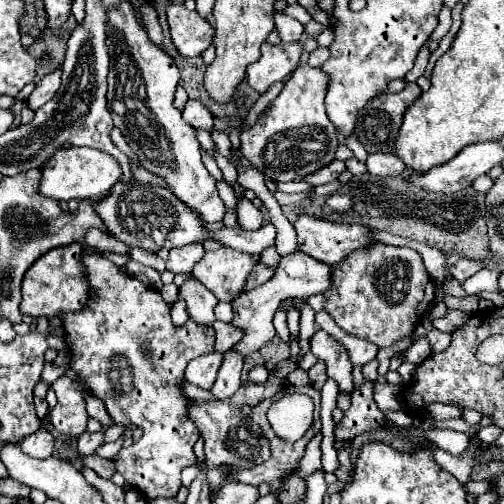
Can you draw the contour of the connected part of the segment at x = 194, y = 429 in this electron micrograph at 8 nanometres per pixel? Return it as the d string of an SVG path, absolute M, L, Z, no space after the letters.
M98 250L84 252L82 266L86 282L92 290L88 304L80 312L68 312L60 316L66 332L66 346L70 350L70 368L76 370L80 382L84 382L94 396L106 404L106 410L116 424L132 422L142 430L142 438L132 446L124 446L114 458L116 470L126 478L126 482L146 496L146 502L156 498L176 498L182 486L180 472L196 462L194 444L200 438L200 430L188 414L190 398L182 390L184 368L196 356L214 352L214 330L192 320L188 320L184 326L174 326L170 320L172 304L168 304L158 290L152 290L140 280L122 272Z

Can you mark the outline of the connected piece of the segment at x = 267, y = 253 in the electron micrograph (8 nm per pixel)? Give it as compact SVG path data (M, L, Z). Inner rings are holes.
M270 246L270 248L266 248L262 254L258 254L258 262L262 262L266 268L274 268L274 270L278 270L280 254L276 252L274 246Z

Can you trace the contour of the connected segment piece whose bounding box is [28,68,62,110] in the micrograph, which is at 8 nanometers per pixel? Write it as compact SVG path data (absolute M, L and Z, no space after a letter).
M56 68L54 72L46 74L46 76L36 84L34 92L32 92L30 98L28 98L32 110L38 110L40 106L44 106L46 102L50 102L50 100L56 96L56 92L58 92L58 88L60 88L60 74L62 74L62 70Z

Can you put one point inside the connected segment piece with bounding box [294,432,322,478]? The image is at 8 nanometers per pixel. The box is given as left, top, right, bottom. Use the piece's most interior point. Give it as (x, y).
(310, 463)

